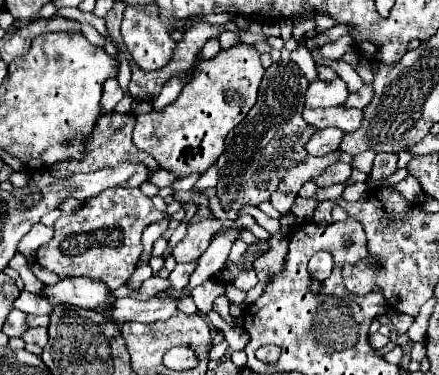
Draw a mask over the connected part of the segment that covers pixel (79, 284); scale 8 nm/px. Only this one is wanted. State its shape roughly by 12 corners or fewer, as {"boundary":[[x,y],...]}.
{"boundary":[[62,278],[44,286],[50,304],[104,308],[108,288],[98,280]]}

